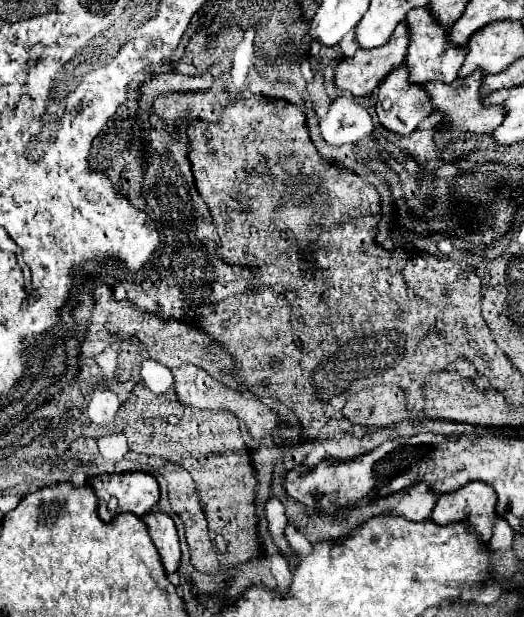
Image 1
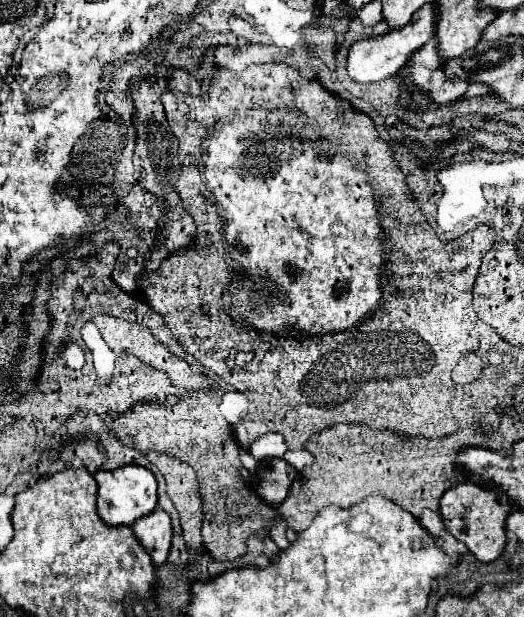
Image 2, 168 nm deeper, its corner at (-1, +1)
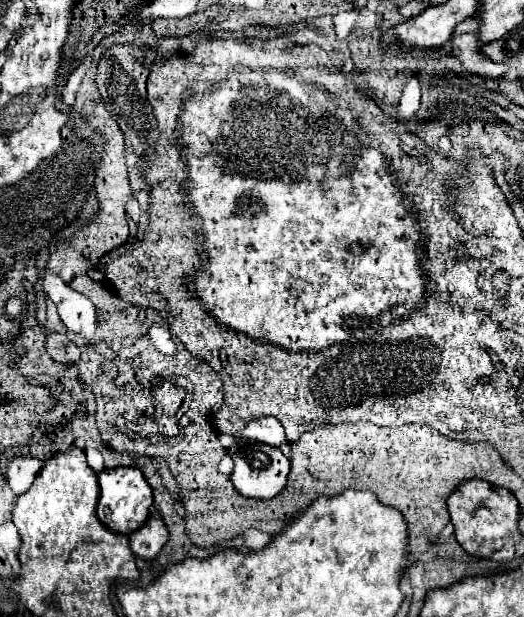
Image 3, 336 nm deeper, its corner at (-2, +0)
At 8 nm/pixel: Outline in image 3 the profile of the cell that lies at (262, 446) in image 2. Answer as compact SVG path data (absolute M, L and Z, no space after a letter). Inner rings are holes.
M261 416L253 422L249 422L249 426L245 426L243 438L259 440L259 442L265 442L265 444L275 446L275 448L279 448L283 442L287 442L283 426L271 416Z

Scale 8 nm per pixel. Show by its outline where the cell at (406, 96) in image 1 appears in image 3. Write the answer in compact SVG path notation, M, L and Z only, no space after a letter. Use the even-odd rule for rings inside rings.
M473 16L455 28L451 38L451 44L453 44L451 50L457 58L461 58L463 68L467 72L477 74L481 78L499 78L505 74L507 66L489 60L481 52L485 42L479 38L479 20L481 20L479 16Z

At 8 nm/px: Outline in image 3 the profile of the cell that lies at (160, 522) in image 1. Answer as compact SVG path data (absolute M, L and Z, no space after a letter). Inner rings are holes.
M155 510L151 512L149 520L139 530L135 530L133 534L129 534L131 550L137 556L145 558L145 560L153 560L159 554L159 550L165 546L167 538L169 538L167 526L165 526L161 514L155 512Z

